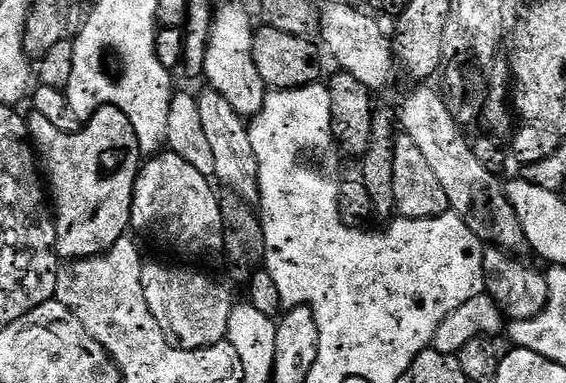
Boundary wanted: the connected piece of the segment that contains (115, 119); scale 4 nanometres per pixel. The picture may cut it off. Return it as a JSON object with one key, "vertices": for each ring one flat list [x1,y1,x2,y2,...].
{"vertices":[[105,105,93,117,85,120,78,130,64,133,53,127,42,114,31,110,26,119,26,128,30,131,30,141,34,144,41,166,48,176,59,260,93,259,95,255,103,255,131,230,130,210,134,200,134,186,144,162,142,150,136,141,136,133,128,129,125,113]]}

